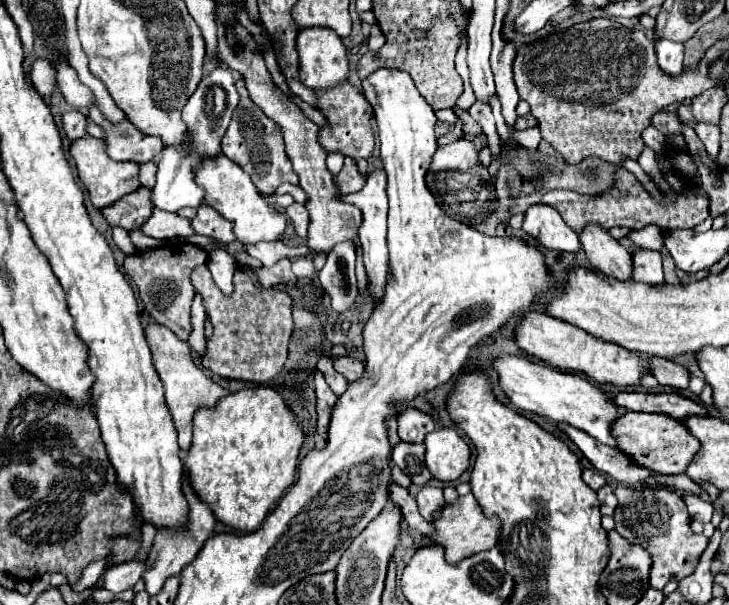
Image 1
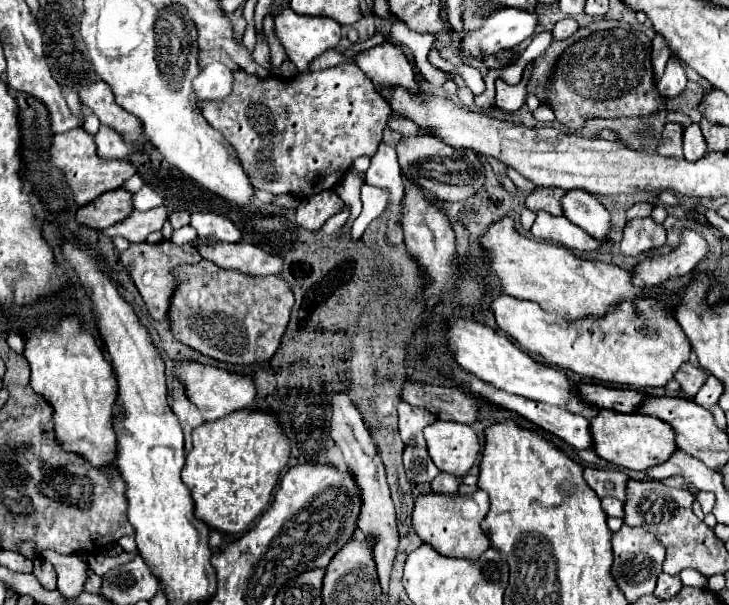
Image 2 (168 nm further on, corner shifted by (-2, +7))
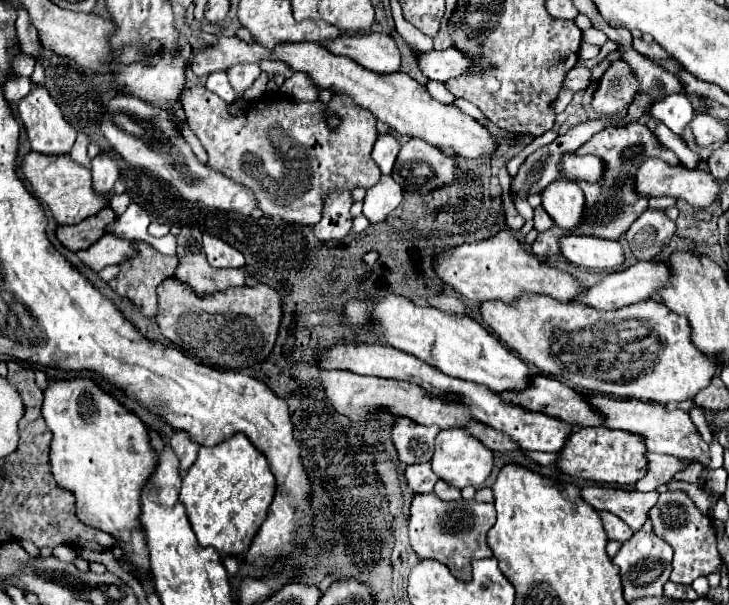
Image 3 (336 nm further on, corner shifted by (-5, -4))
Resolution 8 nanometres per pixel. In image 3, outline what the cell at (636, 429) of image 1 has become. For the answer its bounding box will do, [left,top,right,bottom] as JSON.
[558,427,648,485]

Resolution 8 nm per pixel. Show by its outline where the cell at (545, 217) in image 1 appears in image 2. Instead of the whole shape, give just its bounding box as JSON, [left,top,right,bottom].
[531,212,603,252]

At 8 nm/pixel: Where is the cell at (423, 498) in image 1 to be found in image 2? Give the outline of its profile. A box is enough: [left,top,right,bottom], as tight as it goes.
[431,472,461,494]

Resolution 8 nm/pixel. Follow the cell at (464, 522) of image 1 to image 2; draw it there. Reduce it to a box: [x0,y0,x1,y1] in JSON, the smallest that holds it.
[413,490,489,558]

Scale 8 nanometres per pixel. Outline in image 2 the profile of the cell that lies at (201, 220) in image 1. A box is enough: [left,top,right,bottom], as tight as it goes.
[191,212,241,242]

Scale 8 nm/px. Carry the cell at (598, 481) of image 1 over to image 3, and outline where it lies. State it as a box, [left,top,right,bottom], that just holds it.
[582,485,658,531]

